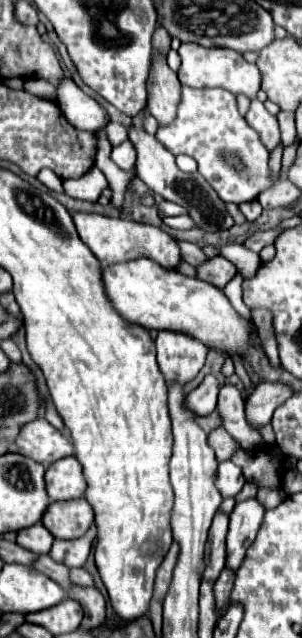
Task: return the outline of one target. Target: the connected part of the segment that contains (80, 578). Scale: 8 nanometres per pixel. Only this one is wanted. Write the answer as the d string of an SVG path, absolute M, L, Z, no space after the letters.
M71 569L69 571L69 581L75 583L75 585L93 585L93 579L85 569Z

